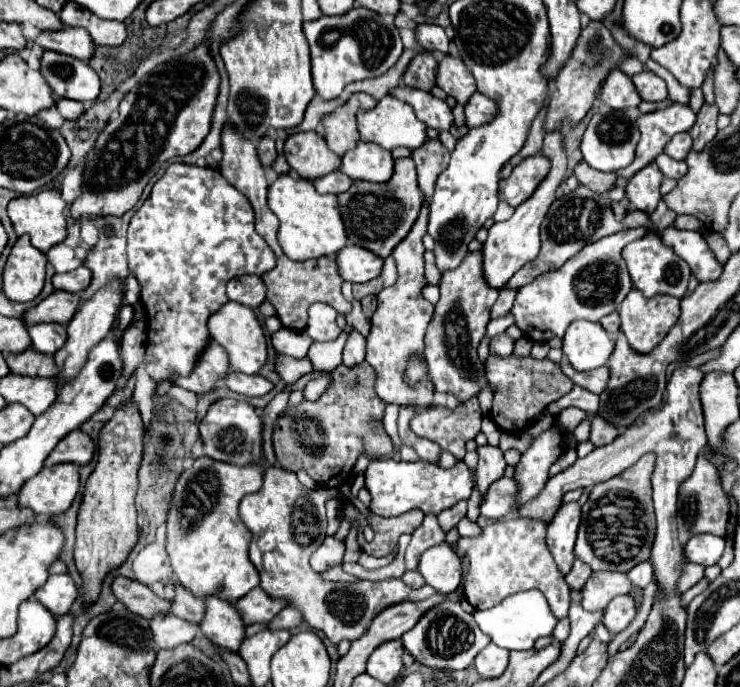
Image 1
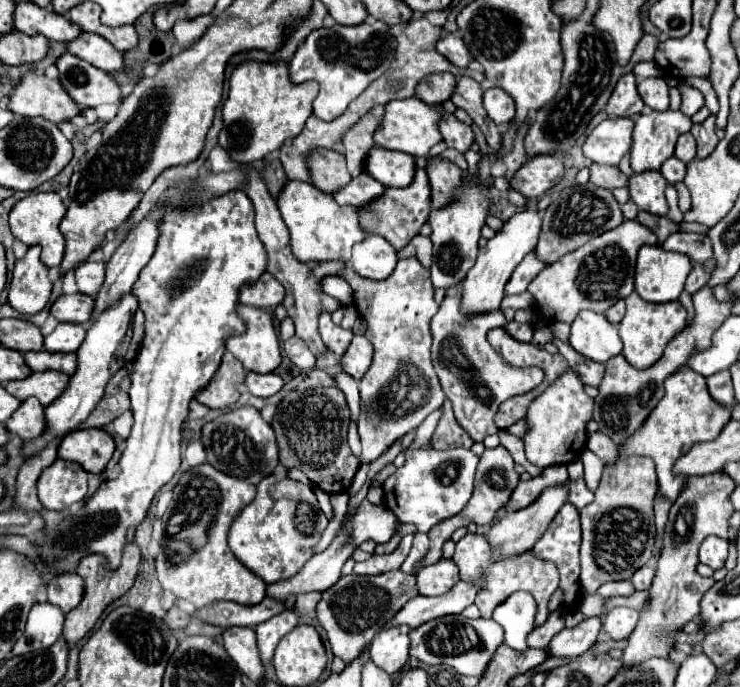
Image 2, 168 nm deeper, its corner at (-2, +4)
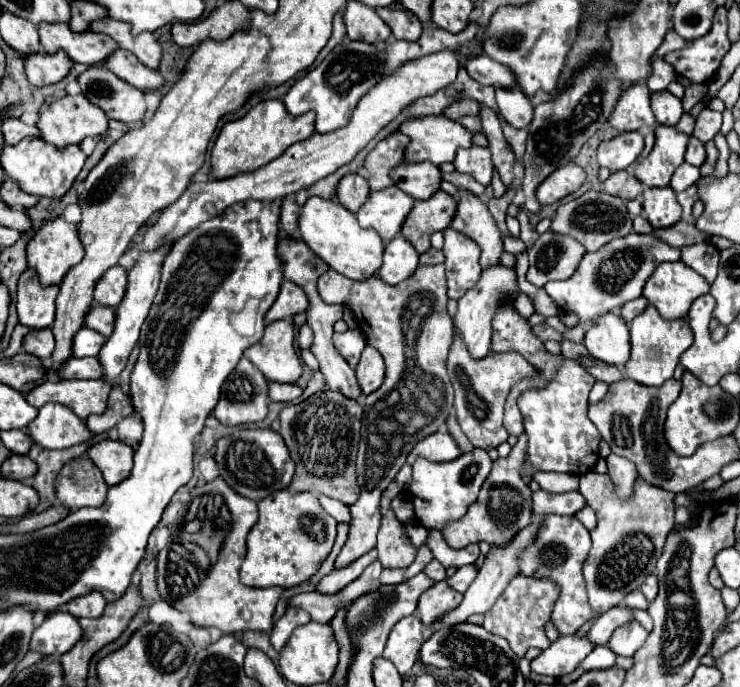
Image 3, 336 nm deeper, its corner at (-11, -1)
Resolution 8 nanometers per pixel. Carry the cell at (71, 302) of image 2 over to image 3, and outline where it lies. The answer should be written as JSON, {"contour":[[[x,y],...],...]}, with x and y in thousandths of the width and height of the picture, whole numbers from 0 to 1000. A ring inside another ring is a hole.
{"contour":[[[127,445],[119,454],[116,463],[116,475],[135,483],[138,489],[149,489],[154,480],[154,466],[157,466],[157,448],[146,448],[146,445]]]}

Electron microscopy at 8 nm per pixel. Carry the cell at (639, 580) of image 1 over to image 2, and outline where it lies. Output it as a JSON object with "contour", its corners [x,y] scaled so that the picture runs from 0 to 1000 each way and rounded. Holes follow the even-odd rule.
{"contour":[[[869,822],[864,831],[858,831],[853,846],[855,846],[858,857],[877,857],[882,849],[882,837],[885,837],[885,828],[877,822]]]}

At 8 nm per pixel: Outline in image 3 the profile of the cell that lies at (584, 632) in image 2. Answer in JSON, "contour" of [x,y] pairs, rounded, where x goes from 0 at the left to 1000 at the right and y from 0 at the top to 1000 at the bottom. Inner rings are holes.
{"contour":[[[832,882],[816,894],[811,894],[803,905],[803,911],[795,917],[795,929],[800,934],[805,934],[808,940],[811,937],[819,937],[827,926],[827,920],[849,905],[854,905],[857,897],[854,897],[854,888],[846,885],[846,882]]]}

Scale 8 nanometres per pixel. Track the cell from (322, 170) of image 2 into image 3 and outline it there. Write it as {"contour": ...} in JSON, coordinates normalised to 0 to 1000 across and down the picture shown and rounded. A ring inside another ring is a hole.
{"contour":[[[470,253],[459,262],[457,271],[457,294],[468,300],[473,309],[484,309],[486,300],[497,291],[500,271],[486,253]]]}

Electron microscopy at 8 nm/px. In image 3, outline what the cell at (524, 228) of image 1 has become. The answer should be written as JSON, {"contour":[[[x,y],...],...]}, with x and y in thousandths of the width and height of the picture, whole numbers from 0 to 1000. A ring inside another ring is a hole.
{"contour":[[[678,384],[659,390],[651,396],[646,413],[632,422],[619,437],[619,454],[614,457],[614,477],[624,498],[630,501],[632,512],[638,521],[654,521],[662,512],[662,489],[665,489],[665,463],[673,451],[673,443],[681,440],[681,434],[695,434],[700,428],[700,413],[697,413],[697,396],[692,390],[684,390]]]}

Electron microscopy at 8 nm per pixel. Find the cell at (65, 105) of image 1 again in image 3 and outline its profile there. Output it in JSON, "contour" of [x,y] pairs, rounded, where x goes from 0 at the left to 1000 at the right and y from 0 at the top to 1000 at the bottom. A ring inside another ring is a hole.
{"contour":[[[147,175],[146,183],[146,197],[151,198],[155,207],[173,191],[173,185],[170,183],[170,180],[164,176]]]}

